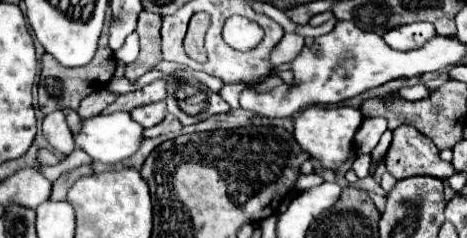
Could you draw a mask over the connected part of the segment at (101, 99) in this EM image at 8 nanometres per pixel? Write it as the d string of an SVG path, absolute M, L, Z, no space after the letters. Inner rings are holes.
M101 90L101 92L93 92L87 98L83 98L81 106L79 106L79 116L81 118L91 118L97 116L105 106L109 106L111 102L115 102L115 94L111 94L109 90Z

